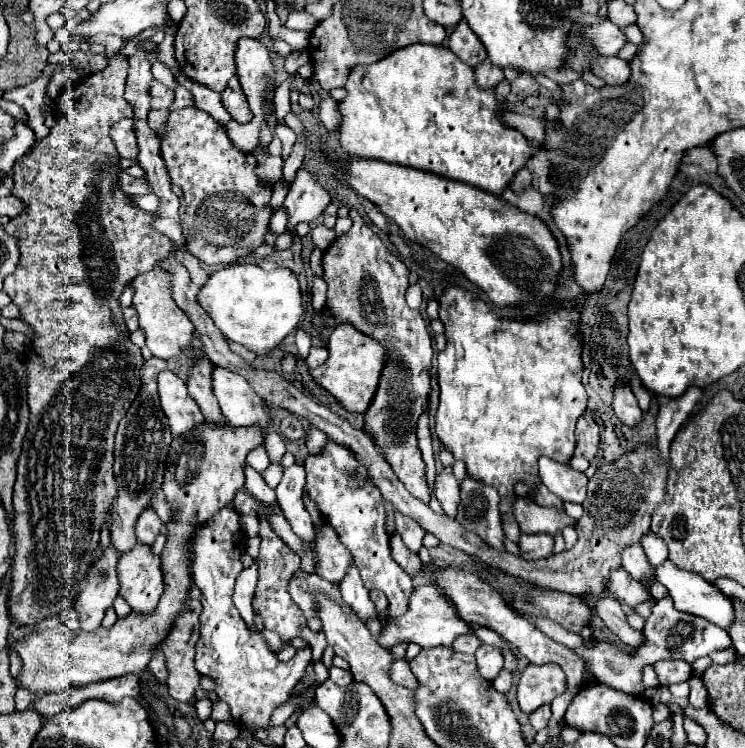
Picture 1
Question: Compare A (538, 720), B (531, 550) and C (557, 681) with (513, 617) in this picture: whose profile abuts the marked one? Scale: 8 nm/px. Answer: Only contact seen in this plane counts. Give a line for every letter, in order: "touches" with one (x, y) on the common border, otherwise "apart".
A: touches (550, 717)
B: apart
C: touches (562, 670)

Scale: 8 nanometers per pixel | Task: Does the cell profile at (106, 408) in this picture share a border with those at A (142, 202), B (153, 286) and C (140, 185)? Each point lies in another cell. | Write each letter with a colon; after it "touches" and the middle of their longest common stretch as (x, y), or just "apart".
A: touches (139, 207)
B: touches (143, 272)
C: touches (119, 186)

